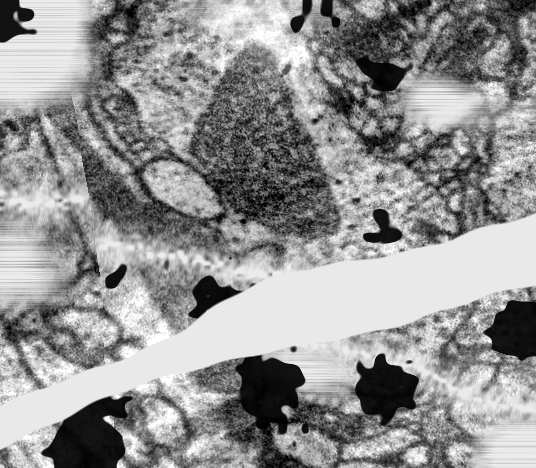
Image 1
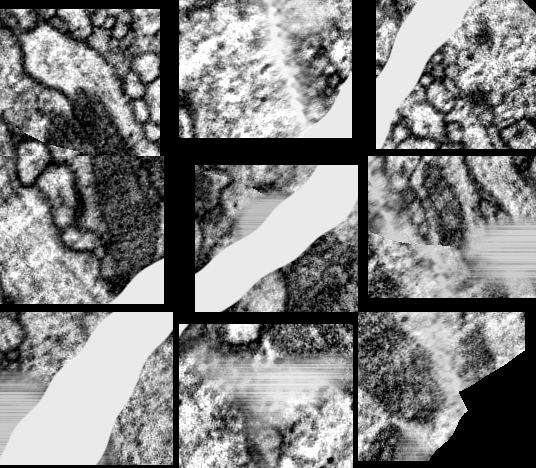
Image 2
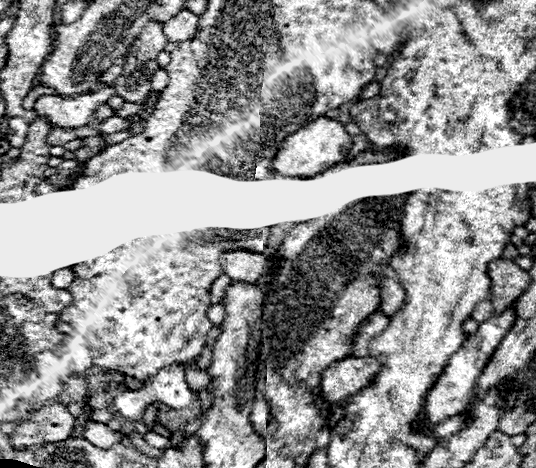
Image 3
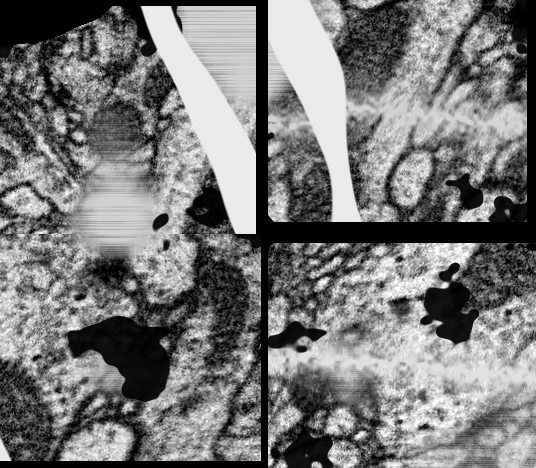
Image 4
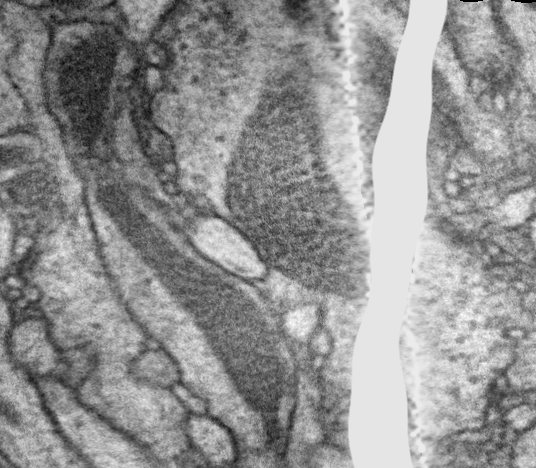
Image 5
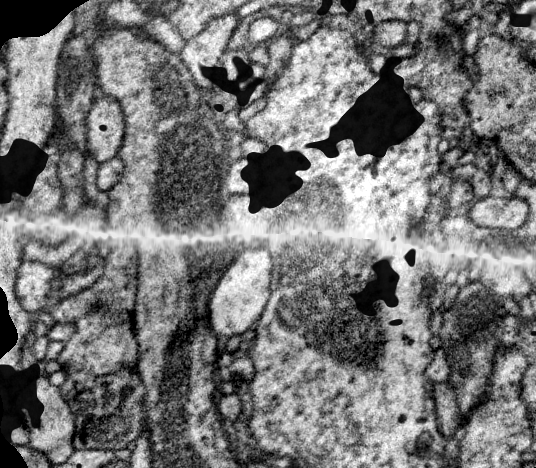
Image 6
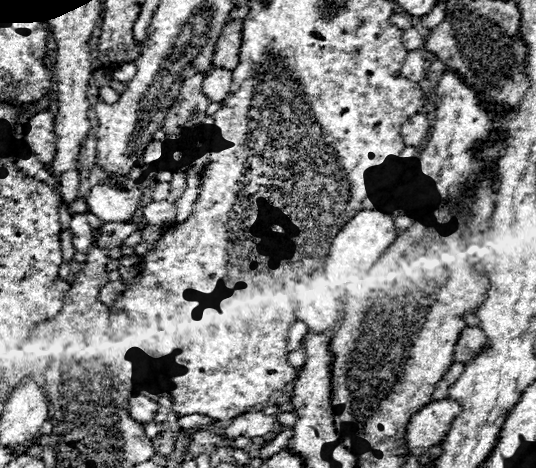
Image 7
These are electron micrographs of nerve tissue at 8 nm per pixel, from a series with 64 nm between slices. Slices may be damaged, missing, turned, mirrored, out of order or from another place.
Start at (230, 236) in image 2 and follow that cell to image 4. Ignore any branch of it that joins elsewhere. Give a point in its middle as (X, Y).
(91, 456)

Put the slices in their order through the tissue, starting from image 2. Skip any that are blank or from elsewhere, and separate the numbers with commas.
2, 3, 7, 5, 1, 6, 4

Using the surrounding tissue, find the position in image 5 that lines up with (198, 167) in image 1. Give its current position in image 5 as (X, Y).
(235, 223)

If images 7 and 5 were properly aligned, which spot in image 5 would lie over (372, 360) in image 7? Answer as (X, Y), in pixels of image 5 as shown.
(258, 370)

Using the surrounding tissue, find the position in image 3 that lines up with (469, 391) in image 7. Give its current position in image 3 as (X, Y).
(390, 351)

